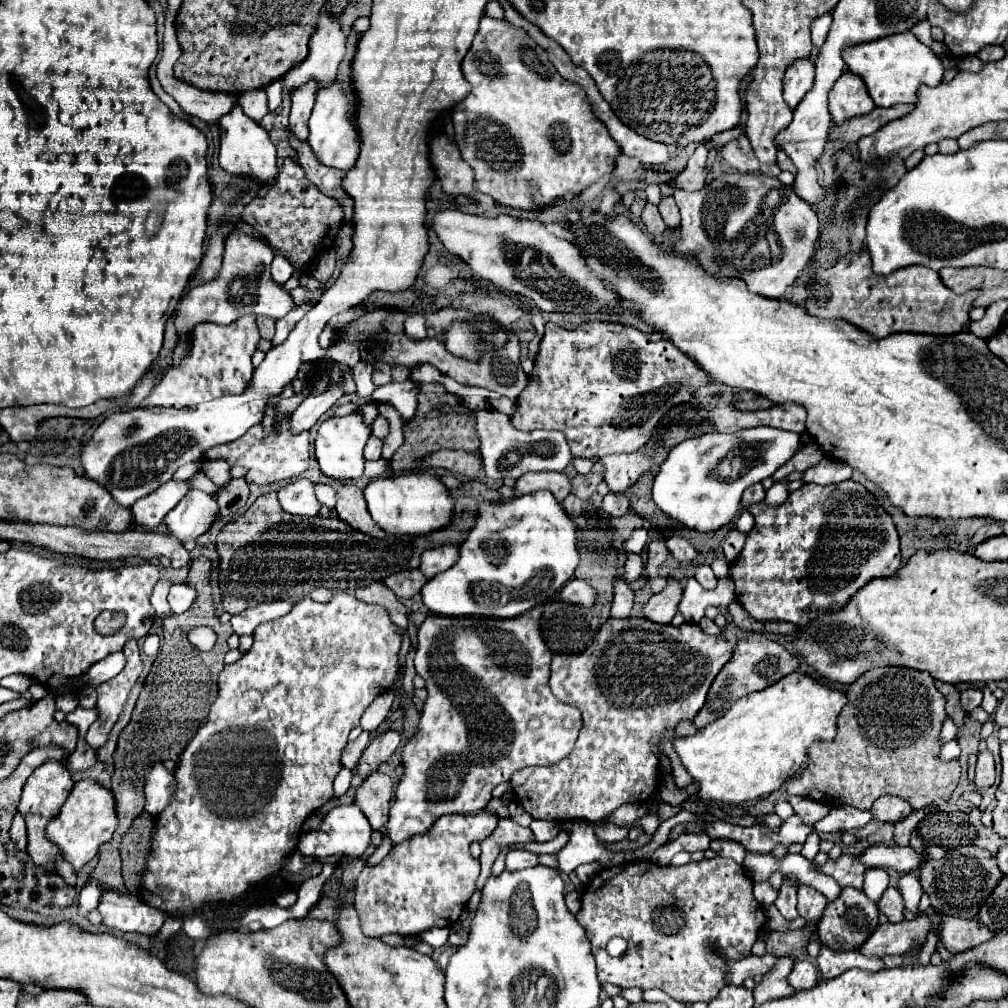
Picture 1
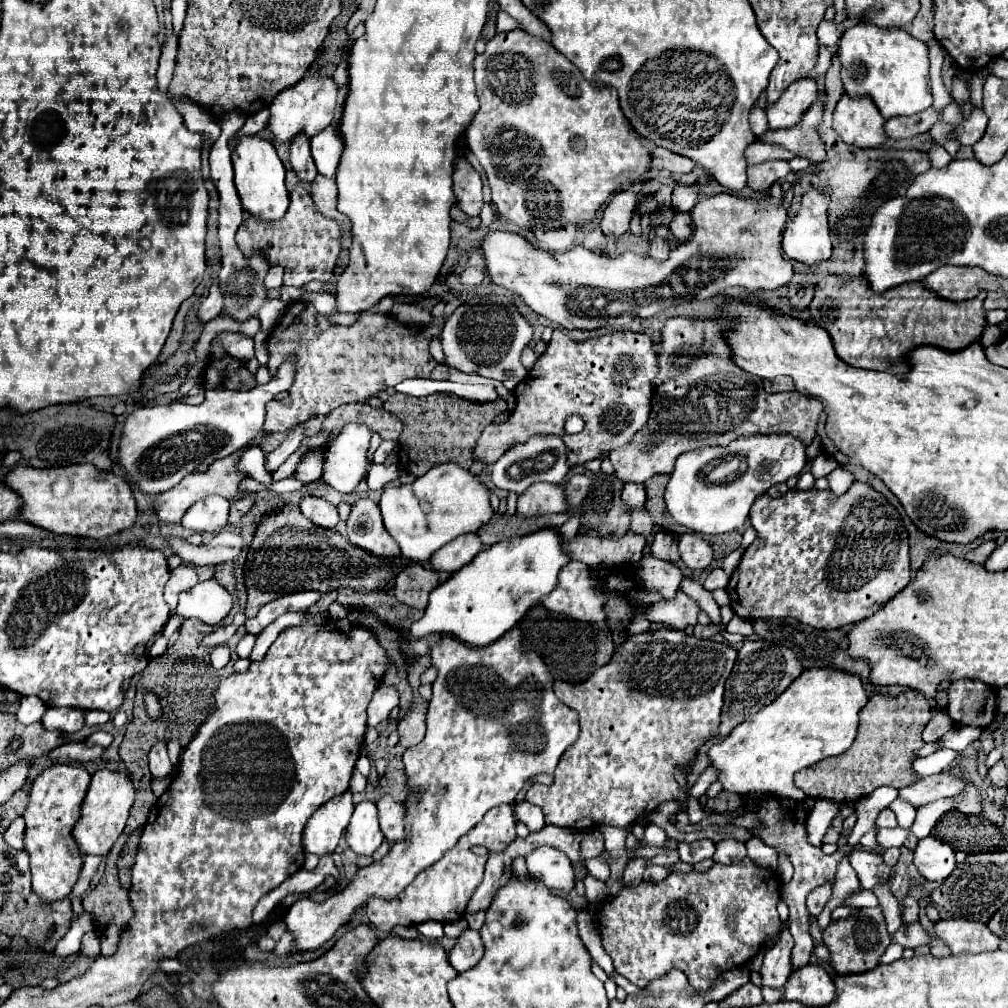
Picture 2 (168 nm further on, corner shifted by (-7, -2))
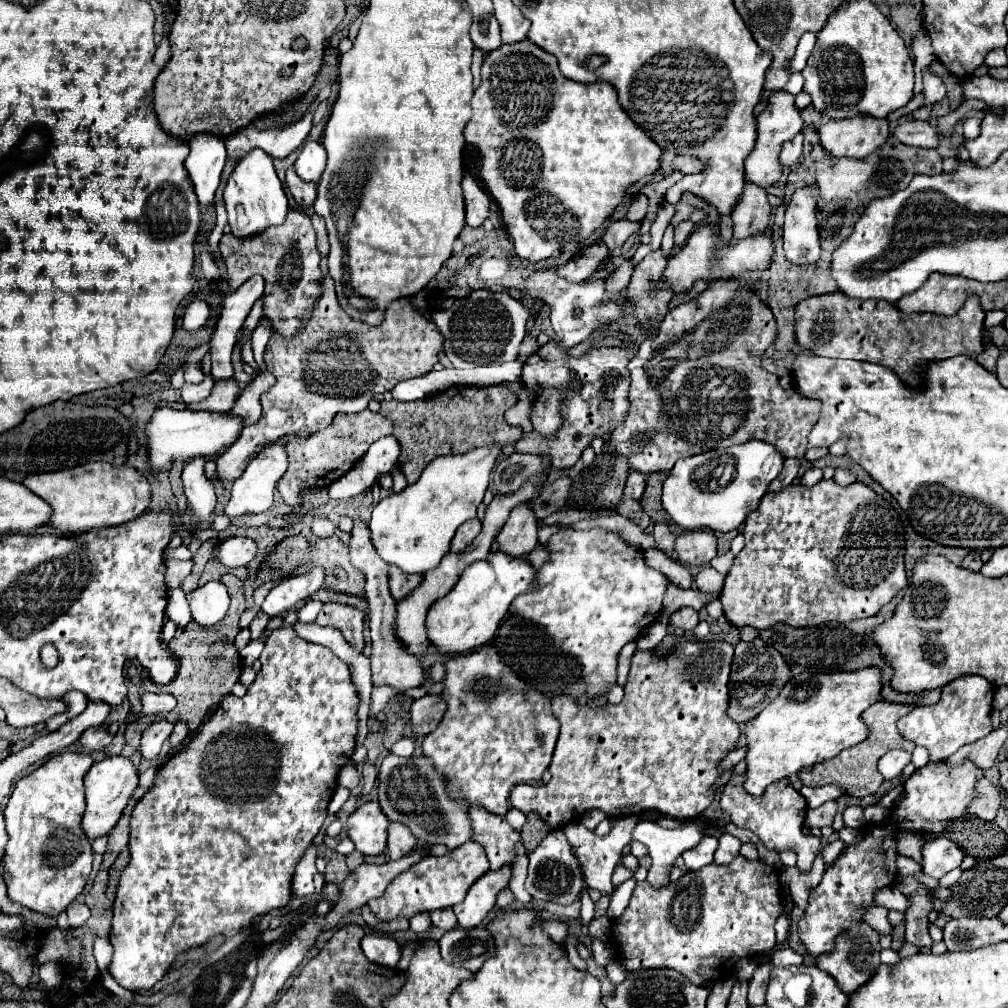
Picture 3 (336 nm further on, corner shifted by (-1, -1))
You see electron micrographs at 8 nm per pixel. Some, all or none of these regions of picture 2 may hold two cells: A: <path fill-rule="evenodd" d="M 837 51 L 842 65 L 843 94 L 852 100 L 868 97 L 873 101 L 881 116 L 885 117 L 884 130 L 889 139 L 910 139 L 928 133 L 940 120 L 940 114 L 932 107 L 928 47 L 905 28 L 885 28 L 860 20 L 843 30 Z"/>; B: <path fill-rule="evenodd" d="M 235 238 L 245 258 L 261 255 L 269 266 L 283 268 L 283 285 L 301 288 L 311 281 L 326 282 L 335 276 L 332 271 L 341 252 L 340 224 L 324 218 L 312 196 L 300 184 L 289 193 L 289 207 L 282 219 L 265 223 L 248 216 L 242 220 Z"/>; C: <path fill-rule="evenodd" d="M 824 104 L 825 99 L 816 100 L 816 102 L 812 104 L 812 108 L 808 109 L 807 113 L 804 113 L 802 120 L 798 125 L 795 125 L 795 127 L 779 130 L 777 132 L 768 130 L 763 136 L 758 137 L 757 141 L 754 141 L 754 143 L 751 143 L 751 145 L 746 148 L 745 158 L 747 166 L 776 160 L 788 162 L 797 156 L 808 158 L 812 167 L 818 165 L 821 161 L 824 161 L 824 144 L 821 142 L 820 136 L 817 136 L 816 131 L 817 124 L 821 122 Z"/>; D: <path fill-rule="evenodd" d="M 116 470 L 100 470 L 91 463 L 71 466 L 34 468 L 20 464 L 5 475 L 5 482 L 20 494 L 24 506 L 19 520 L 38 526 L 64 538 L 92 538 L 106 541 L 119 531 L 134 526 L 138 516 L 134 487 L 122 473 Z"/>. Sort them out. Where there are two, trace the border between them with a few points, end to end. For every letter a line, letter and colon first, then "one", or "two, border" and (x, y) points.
A: two, border (931, 107), (929, 106), (910, 115), (892, 116), (886, 120)
B: one
C: two, border (757, 140), (783, 145), (796, 156)
D: one

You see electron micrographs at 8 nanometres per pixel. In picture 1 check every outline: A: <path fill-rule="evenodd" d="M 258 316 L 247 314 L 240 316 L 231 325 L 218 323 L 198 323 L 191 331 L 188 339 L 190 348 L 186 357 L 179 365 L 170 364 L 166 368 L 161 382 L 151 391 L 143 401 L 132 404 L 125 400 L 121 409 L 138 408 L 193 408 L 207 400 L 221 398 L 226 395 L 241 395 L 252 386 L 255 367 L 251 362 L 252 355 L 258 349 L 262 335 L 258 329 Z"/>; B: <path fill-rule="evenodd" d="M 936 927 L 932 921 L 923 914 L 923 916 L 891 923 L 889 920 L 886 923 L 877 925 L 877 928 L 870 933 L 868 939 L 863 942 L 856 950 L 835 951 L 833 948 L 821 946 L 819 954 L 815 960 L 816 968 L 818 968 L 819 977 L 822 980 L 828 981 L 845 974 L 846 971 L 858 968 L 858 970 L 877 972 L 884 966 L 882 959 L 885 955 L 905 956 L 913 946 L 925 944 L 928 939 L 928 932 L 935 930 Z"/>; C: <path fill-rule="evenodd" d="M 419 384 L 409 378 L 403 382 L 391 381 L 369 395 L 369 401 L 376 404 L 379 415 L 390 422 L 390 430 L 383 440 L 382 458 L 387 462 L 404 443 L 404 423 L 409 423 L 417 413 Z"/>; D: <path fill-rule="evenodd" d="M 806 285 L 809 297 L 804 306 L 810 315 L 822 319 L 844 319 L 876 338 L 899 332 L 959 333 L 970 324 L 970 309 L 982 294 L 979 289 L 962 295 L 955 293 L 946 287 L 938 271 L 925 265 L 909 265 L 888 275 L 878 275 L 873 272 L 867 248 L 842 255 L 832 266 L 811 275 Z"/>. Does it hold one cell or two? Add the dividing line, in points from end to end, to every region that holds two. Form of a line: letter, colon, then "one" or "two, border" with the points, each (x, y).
A: one
B: two, border (856, 950), (868, 958), (881, 960)
C: two, border (376, 404), (385, 402), (391, 405), (400, 415), (403, 424)
D: one

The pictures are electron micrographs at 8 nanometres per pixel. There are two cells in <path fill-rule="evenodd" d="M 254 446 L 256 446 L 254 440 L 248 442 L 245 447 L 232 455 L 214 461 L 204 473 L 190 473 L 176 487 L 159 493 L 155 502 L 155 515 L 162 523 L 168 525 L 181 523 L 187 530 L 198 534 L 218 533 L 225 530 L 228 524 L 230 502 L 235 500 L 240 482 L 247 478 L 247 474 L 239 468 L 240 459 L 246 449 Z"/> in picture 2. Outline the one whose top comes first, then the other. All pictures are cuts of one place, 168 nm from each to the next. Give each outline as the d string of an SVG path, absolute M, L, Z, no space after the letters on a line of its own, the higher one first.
M254 440L248 442L245 447L232 453L232 455L214 461L214 463L208 466L208 469L205 470L204 473L190 473L190 475L184 477L176 487L169 491L164 491L164 493L159 493L155 502L155 515L159 517L162 523L164 522L168 525L173 525L180 523L186 511L188 511L194 503L201 501L201 499L204 499L205 497L210 495L220 495L220 497L224 497L230 501L235 500L240 482L247 478L247 474L239 468L240 459L246 449L254 446L256 446Z
M220 495L205 497L186 511L180 523L187 530L198 534L223 531L228 524L230 502Z

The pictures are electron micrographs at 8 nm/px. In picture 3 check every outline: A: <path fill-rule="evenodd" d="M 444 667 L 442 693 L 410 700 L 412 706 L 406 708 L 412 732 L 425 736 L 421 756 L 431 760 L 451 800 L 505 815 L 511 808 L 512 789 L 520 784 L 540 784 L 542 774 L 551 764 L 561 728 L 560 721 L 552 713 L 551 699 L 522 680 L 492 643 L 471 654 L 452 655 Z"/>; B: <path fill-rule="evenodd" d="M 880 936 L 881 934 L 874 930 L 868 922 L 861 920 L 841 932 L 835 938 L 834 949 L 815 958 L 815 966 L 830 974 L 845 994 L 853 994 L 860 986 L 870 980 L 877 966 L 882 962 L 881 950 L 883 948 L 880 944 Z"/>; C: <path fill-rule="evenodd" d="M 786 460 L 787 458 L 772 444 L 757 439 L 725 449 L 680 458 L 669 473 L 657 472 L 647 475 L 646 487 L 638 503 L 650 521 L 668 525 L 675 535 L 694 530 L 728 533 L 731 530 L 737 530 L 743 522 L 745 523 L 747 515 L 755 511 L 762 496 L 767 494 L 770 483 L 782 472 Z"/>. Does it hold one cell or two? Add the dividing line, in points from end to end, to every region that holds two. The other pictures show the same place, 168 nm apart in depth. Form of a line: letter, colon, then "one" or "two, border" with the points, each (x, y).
A: two, border (439, 694), (446, 707), (435, 728), (425, 736)
B: one
C: two, border (667, 473), (662, 485), (660, 502), (669, 517), (683, 530)

